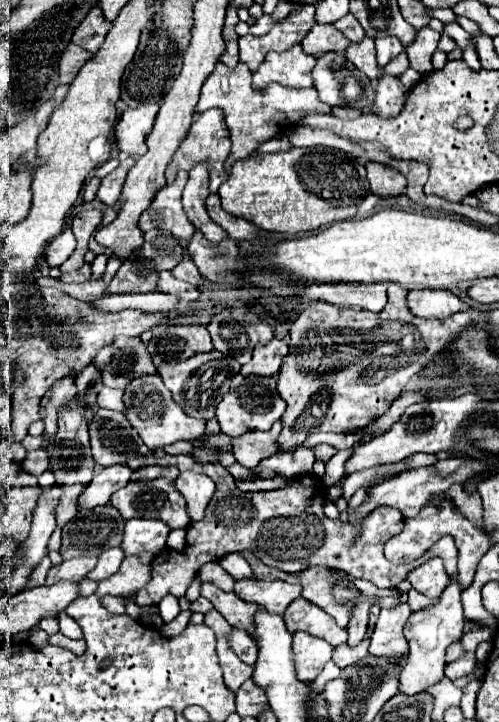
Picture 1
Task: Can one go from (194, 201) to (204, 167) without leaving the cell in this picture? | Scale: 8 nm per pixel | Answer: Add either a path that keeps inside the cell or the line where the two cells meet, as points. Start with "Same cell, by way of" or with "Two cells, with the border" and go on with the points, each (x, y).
Same cell, by way of (196, 184)

